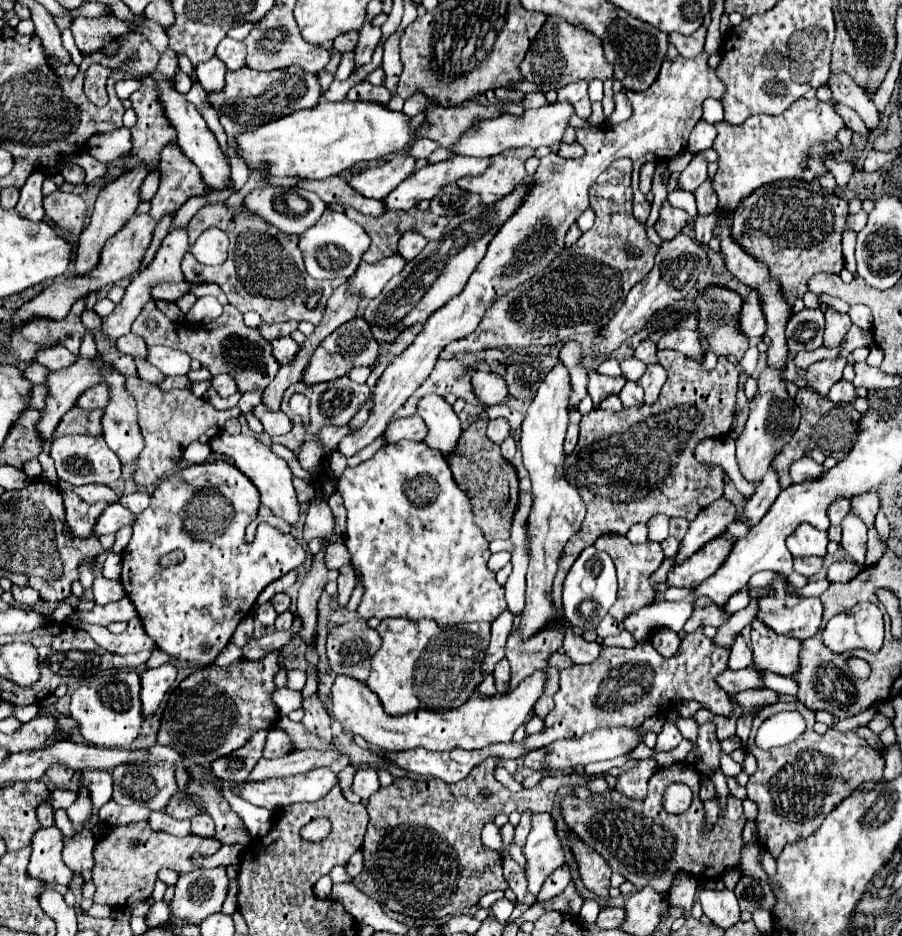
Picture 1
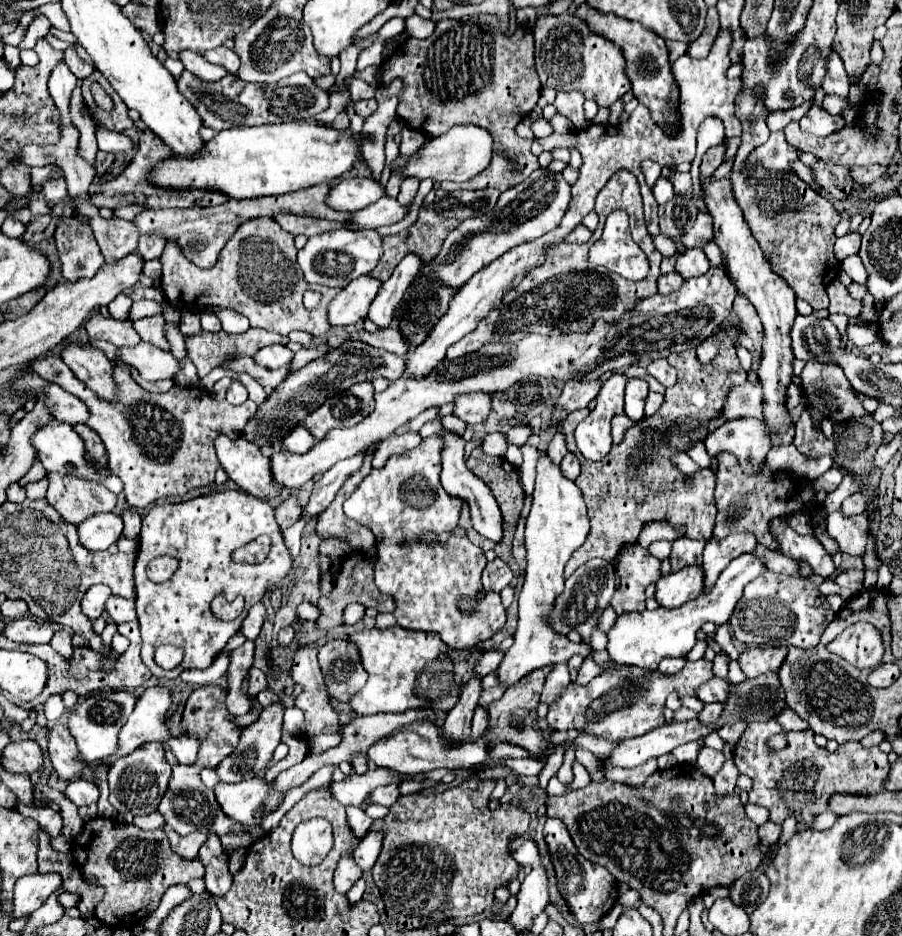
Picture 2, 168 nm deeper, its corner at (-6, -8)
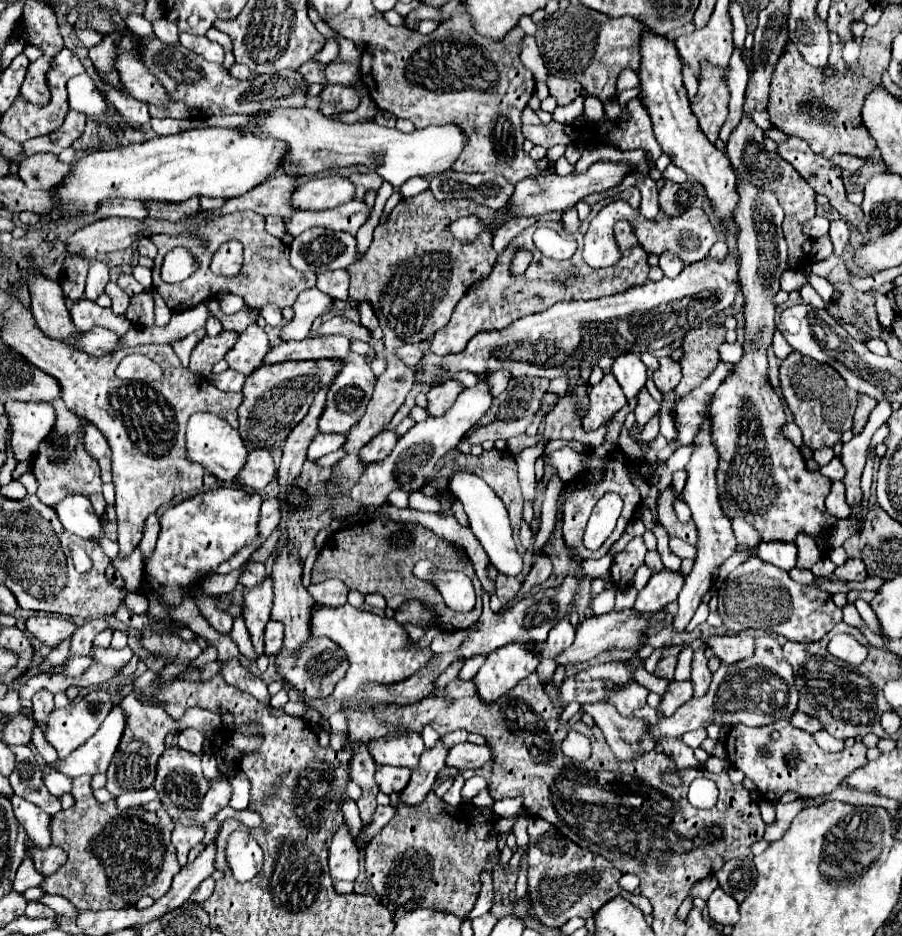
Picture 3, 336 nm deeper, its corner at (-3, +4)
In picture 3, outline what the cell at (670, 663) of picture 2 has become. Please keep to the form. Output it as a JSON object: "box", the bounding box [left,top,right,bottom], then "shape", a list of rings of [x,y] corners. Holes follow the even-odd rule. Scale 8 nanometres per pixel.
{"box":[655,656,677,680],"shape":[[[669,656],[669,658],[659,660],[659,664],[657,664],[657,668],[655,668],[655,676],[657,676],[657,678],[665,678],[665,680],[673,680],[675,664],[677,664],[677,658],[675,658],[675,656]]]}

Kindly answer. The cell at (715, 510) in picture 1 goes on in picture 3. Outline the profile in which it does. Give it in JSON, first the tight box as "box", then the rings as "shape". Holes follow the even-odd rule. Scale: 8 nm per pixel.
{"box":[711,178,837,554],"shape":[[[737,178],[737,194],[739,202],[733,212],[733,220],[739,226],[737,234],[737,250],[741,258],[739,282],[743,288],[745,304],[743,304],[743,358],[733,366],[733,372],[727,380],[717,388],[713,402],[711,402],[711,416],[713,416],[713,442],[719,450],[719,502],[723,512],[733,518],[741,516],[759,532],[763,542],[795,542],[797,534],[807,534],[815,540],[821,554],[829,552],[827,532],[837,522],[825,510],[825,498],[829,492],[831,480],[825,478],[821,472],[809,472],[799,448],[783,434],[783,426],[787,424],[783,406],[779,396],[769,384],[769,370],[767,370],[767,348],[773,342],[775,334],[775,300],[773,296],[779,292],[779,276],[787,270],[787,244],[783,238],[781,222],[783,222],[783,208],[777,202],[777,196],[769,190],[761,190],[747,180]]]}

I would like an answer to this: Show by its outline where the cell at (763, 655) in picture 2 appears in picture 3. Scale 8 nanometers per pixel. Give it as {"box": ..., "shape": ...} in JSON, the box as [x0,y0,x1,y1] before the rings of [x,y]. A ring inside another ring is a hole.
{"box":[705,634,753,664],"shape":[[[745,634],[711,636],[711,638],[705,640],[705,646],[711,648],[711,652],[723,664],[735,664],[735,662],[751,656],[751,652],[753,652],[753,638],[745,636]]]}

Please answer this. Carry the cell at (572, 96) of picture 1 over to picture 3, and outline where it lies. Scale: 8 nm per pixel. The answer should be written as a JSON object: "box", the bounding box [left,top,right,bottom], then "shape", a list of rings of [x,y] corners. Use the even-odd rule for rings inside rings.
{"box":[547,76,583,106],"shape":[[[549,76],[549,78],[547,78],[547,86],[549,86],[551,96],[557,98],[557,104],[559,104],[559,106],[571,104],[571,102],[573,102],[577,96],[581,96],[583,92],[581,84],[575,84],[575,82],[571,82],[569,78]]]}

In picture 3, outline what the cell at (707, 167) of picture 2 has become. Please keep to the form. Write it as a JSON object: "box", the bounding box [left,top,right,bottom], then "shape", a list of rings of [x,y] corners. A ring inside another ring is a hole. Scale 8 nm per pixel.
{"box":[689,60,729,144],"shape":[[[703,60],[699,88],[695,98],[689,100],[693,114],[699,118],[699,126],[711,144],[719,138],[719,130],[729,114],[729,88],[727,70],[713,68]]]}

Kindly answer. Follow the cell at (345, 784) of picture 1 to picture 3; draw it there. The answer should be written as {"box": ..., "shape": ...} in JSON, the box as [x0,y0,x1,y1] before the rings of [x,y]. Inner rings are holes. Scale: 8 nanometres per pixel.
{"box":[329,824,359,882],"shape":[[[345,824],[333,836],[333,842],[329,848],[329,870],[331,870],[333,882],[337,880],[353,882],[359,874],[359,850],[353,844]]]}

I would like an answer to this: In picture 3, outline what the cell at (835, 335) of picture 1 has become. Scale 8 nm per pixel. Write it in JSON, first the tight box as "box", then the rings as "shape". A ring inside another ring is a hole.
{"box":[779,352,857,450],"shape":[[[791,352],[783,360],[779,368],[779,380],[795,424],[803,432],[805,446],[809,446],[811,450],[819,450],[823,446],[833,448],[837,442],[841,442],[843,432],[851,430],[853,424],[857,392],[847,388],[843,378],[829,364],[819,364],[817,360],[801,356],[799,352]]]}

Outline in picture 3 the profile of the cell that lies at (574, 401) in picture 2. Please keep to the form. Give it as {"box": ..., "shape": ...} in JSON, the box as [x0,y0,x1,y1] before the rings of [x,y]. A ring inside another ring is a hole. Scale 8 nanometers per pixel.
{"box":[463,416,533,444],"shape":[[[527,416],[527,418],[523,418],[523,420],[515,420],[515,422],[501,422],[501,420],[495,420],[495,422],[491,422],[491,424],[485,424],[485,426],[481,426],[481,428],[477,428],[473,434],[469,434],[469,436],[465,436],[463,440],[467,440],[469,444],[483,444],[485,440],[509,440],[509,438],[513,438],[513,436],[519,436],[519,434],[523,434],[525,432],[525,428],[529,426],[533,422],[533,416]]]}

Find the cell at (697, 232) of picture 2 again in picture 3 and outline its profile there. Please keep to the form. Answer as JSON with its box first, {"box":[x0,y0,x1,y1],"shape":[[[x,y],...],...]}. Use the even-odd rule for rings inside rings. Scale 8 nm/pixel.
{"box":[627,210,717,264],"shape":[[[695,210],[693,214],[689,212],[683,212],[681,216],[677,218],[669,218],[665,222],[665,216],[659,220],[647,220],[645,216],[641,214],[633,214],[631,218],[627,218],[633,232],[635,232],[635,238],[639,240],[639,246],[647,252],[647,254],[657,254],[661,256],[663,252],[673,252],[675,256],[679,256],[685,264],[693,264],[693,262],[699,262],[703,260],[711,246],[717,242],[717,232],[713,230],[713,224],[709,222],[709,216],[703,212],[703,210]]]}

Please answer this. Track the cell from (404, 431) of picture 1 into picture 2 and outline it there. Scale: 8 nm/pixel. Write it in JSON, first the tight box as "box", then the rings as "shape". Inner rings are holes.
{"box":[372,432,422,468],"shape":[[[404,432],[404,434],[388,436],[386,440],[380,442],[378,450],[374,452],[372,466],[382,468],[392,454],[404,454],[404,452],[416,448],[420,442],[422,442],[422,436],[418,436],[418,432]]]}

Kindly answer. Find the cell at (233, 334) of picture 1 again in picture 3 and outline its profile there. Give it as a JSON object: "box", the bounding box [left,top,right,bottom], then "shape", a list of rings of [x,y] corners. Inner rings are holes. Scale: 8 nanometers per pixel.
{"box":[265,336,351,364],"shape":[[[319,336],[319,338],[305,338],[301,342],[283,342],[269,350],[265,356],[265,364],[287,362],[287,360],[347,360],[351,348],[351,340],[345,336]]]}

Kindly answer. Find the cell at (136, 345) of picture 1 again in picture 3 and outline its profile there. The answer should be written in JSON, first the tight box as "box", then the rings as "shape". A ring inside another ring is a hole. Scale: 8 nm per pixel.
{"box":[69,298,133,336],"shape":[[[85,298],[75,302],[69,312],[77,330],[91,330],[93,326],[101,326],[121,336],[133,328],[133,324],[123,314],[117,316],[111,312],[111,308],[101,308],[95,302]]]}

